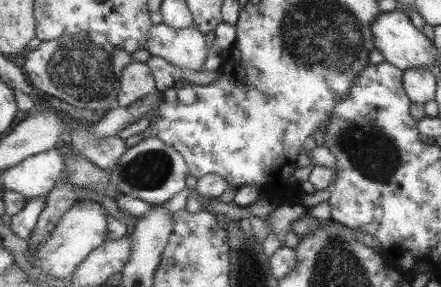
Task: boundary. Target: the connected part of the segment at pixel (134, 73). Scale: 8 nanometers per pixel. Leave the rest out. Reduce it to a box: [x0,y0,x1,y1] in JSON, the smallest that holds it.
[118,61,158,108]

